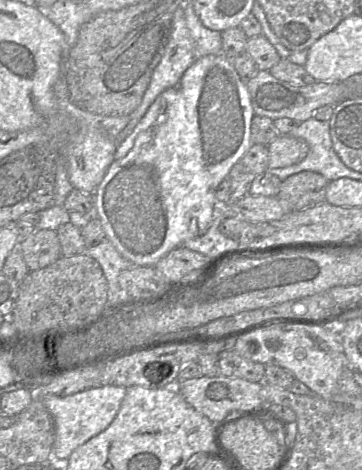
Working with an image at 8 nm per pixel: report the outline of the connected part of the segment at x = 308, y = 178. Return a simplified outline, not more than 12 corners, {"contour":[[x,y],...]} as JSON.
{"contour":[[302,171],[282,181],[276,198],[286,212],[324,203],[328,183]]}

